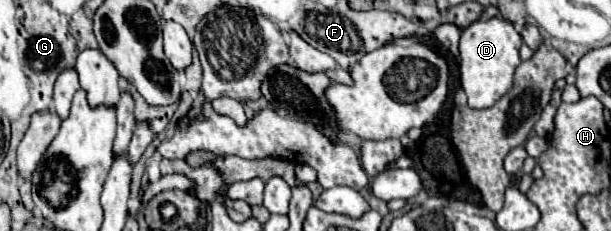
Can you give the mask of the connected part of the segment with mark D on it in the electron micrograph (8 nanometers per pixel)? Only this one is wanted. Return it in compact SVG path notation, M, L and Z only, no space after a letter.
M492 17L488 21L474 21L462 29L460 37L460 83L468 95L468 105L474 109L492 107L512 87L514 69L520 65L518 49L522 45L520 33L508 19Z

